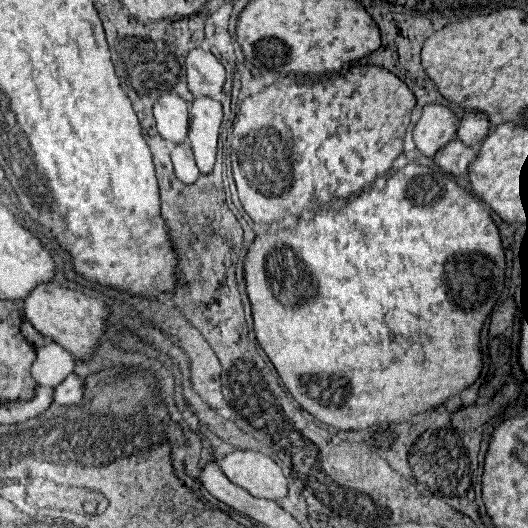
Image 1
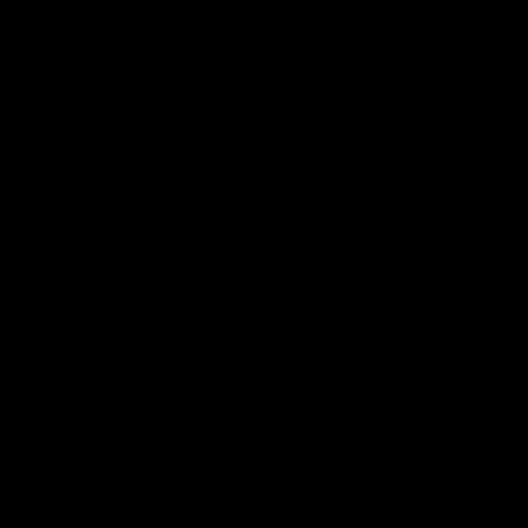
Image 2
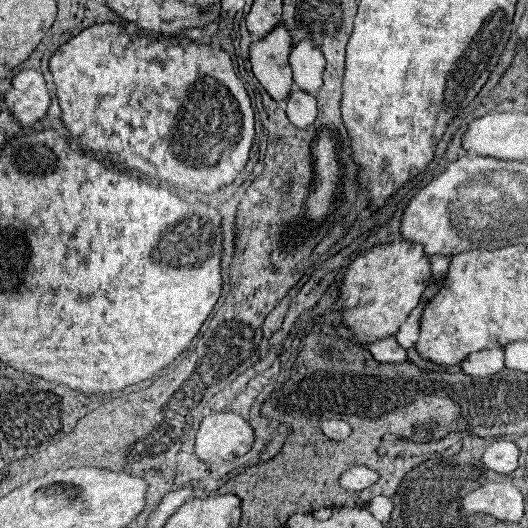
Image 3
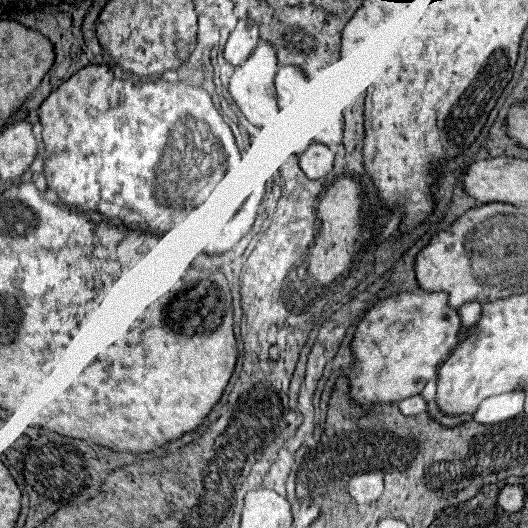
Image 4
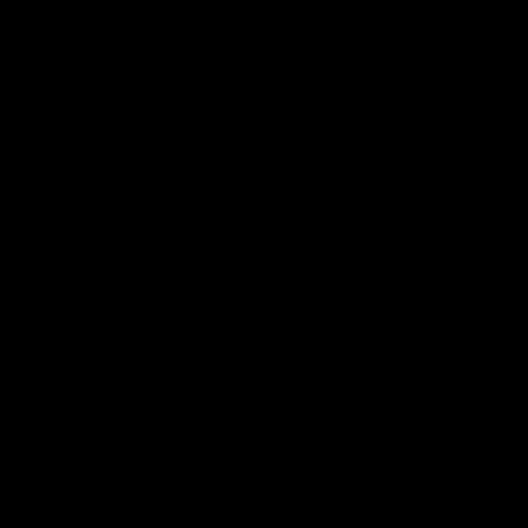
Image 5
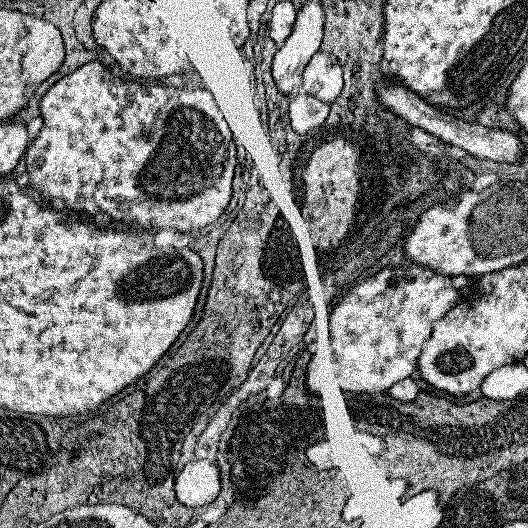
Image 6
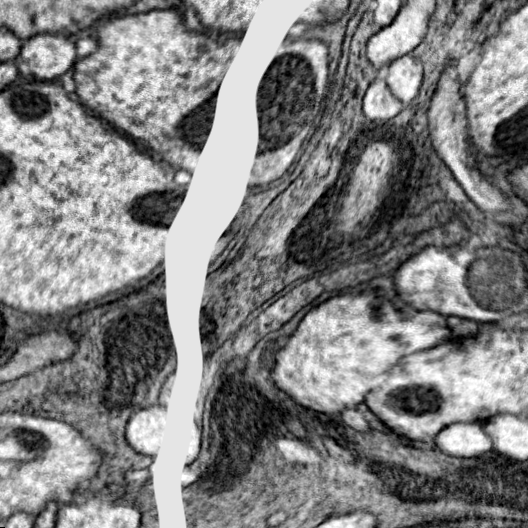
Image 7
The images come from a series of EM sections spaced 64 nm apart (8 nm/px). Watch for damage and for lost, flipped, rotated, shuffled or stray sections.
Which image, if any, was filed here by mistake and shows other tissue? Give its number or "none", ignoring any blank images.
none

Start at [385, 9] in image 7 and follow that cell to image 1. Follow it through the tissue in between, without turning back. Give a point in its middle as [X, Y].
[205, 76]

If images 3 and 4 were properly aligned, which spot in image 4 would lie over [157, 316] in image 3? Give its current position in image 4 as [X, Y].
[181, 383]

